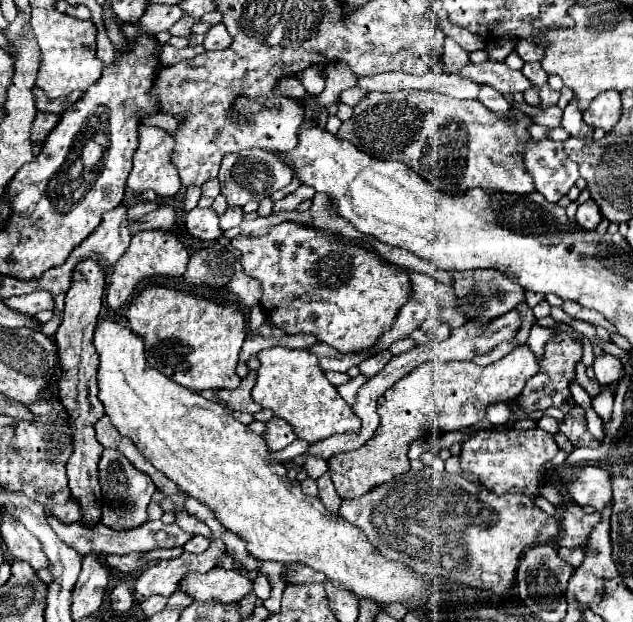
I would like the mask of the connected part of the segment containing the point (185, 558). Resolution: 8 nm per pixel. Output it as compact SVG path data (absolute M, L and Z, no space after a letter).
M214 539L210 547L200 553L182 553L176 559L170 561L160 561L156 565L148 565L136 579L134 583L134 597L136 601L144 601L150 595L166 595L170 597L178 589L178 581L188 573L188 571L200 571L208 573L218 565L218 561L226 555L226 545L222 539Z

